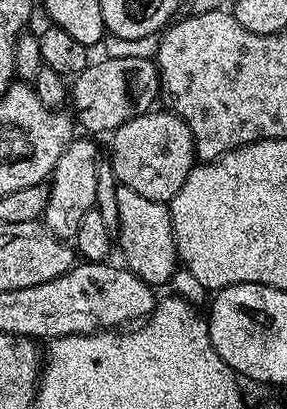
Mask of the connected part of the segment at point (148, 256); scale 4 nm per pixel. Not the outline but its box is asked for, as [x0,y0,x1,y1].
[116,184,180,287]

